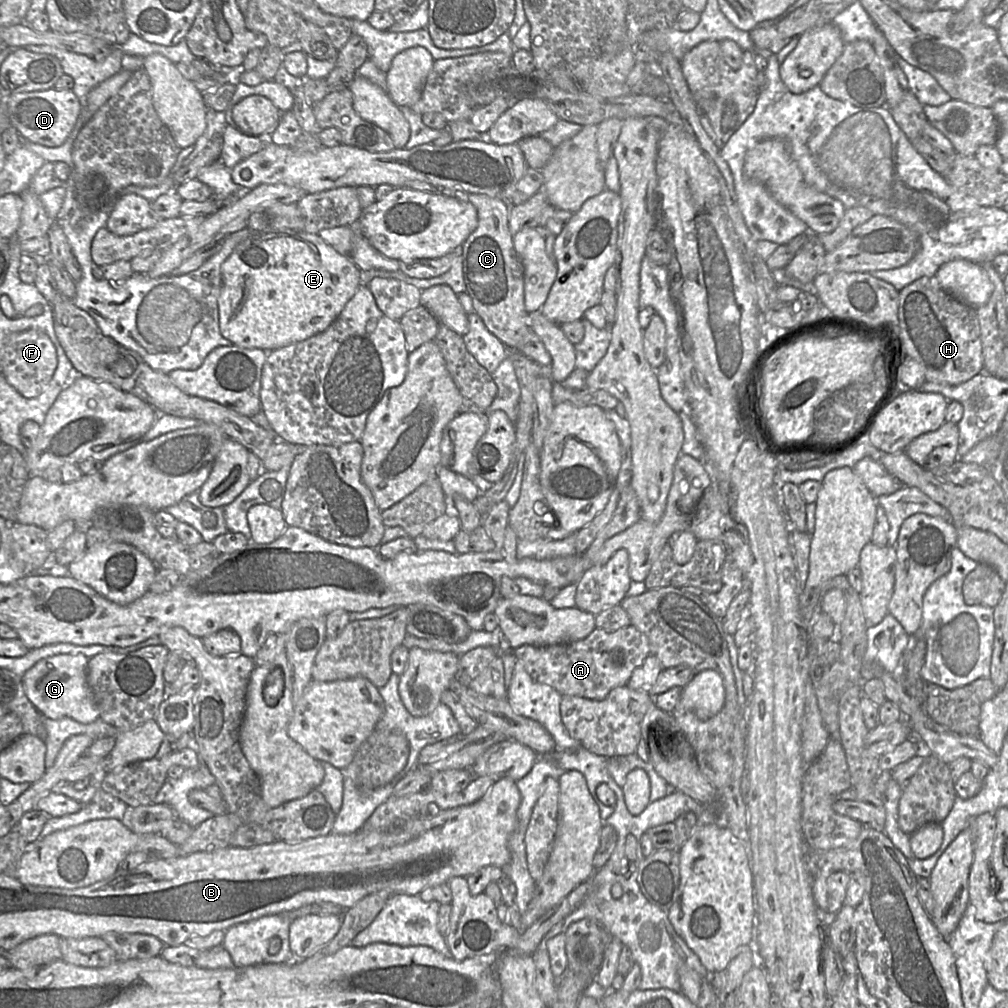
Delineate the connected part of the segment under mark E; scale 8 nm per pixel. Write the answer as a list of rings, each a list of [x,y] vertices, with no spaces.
[[[253,232],[221,265],[219,329],[233,345],[266,352],[326,330],[361,284],[361,270],[318,234]]]

